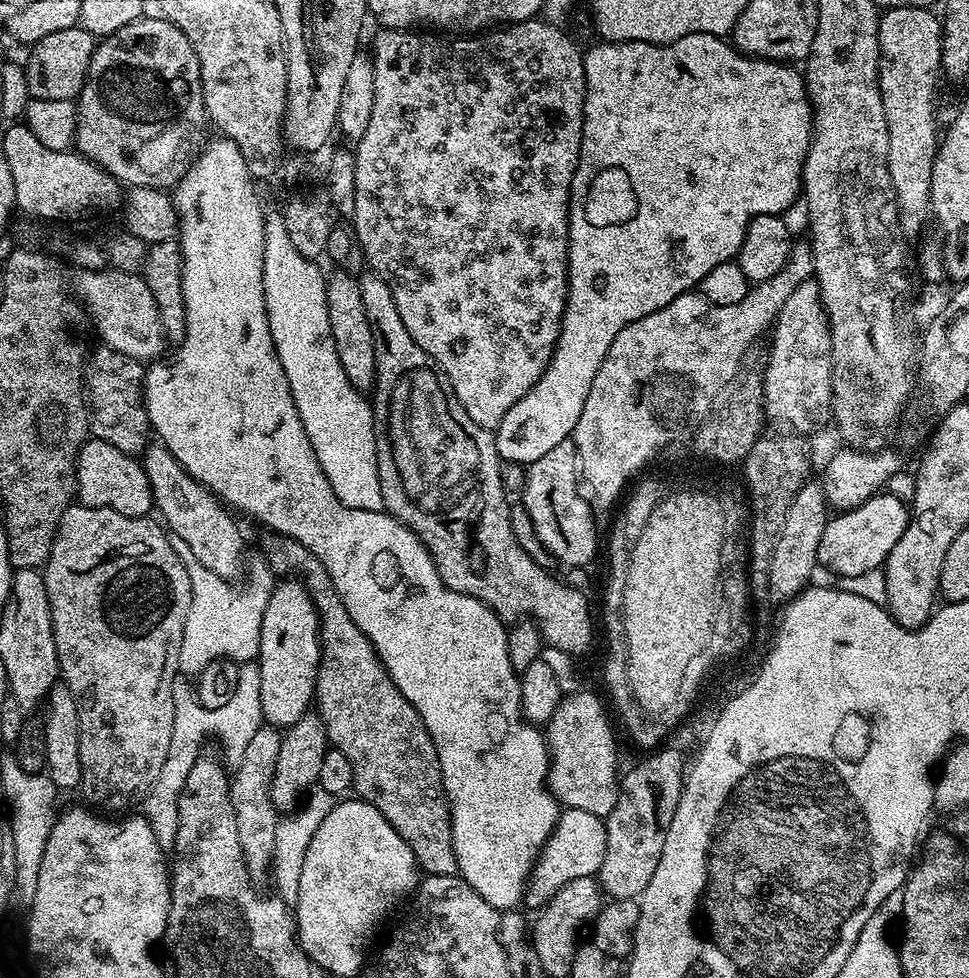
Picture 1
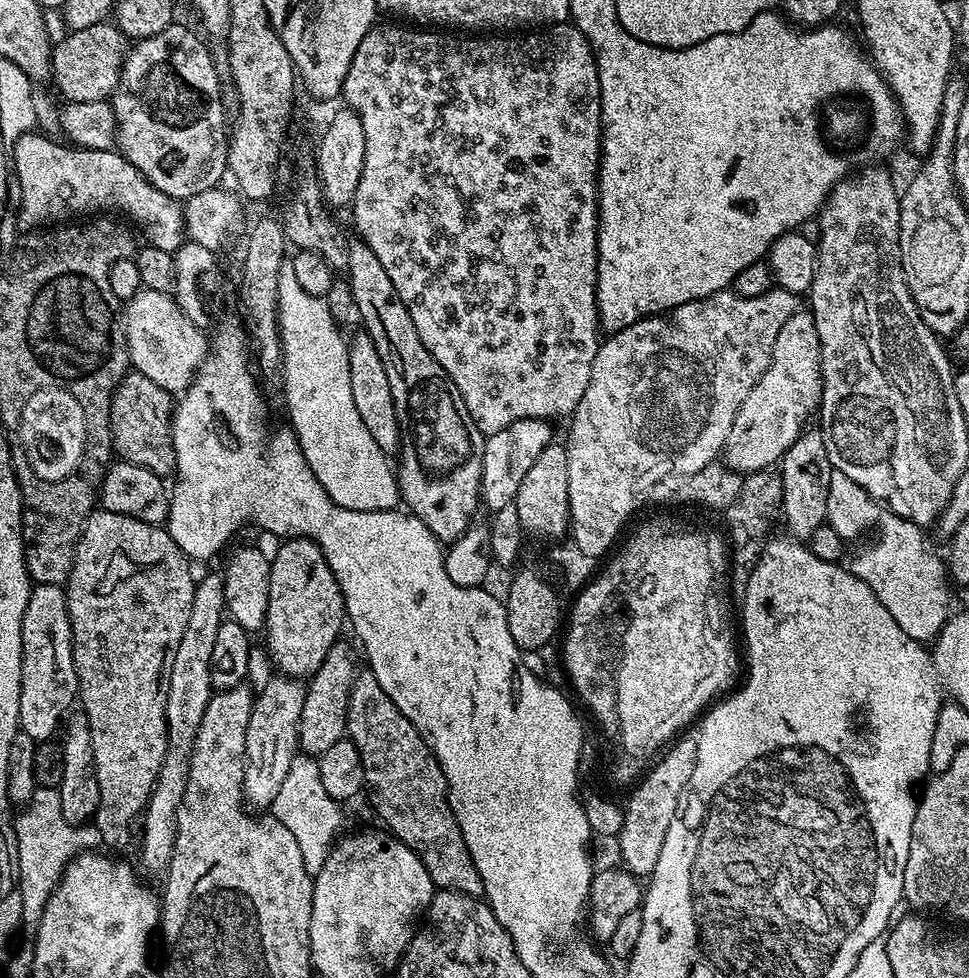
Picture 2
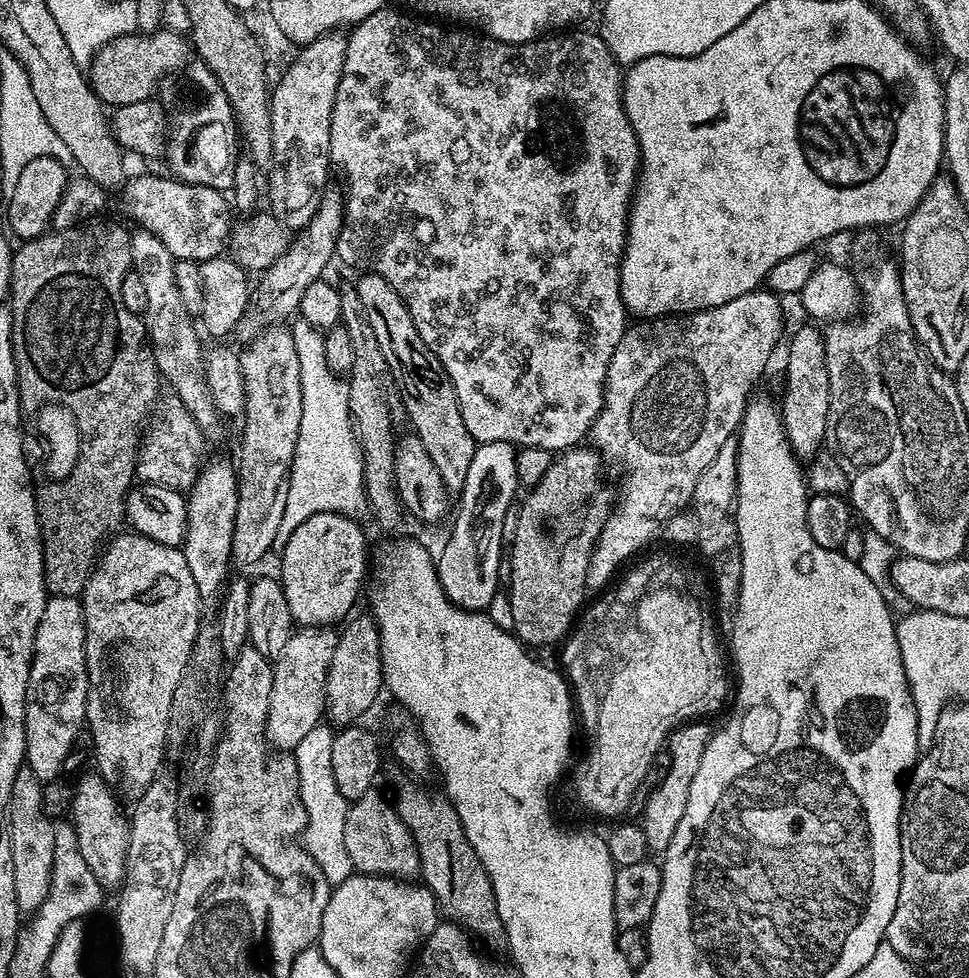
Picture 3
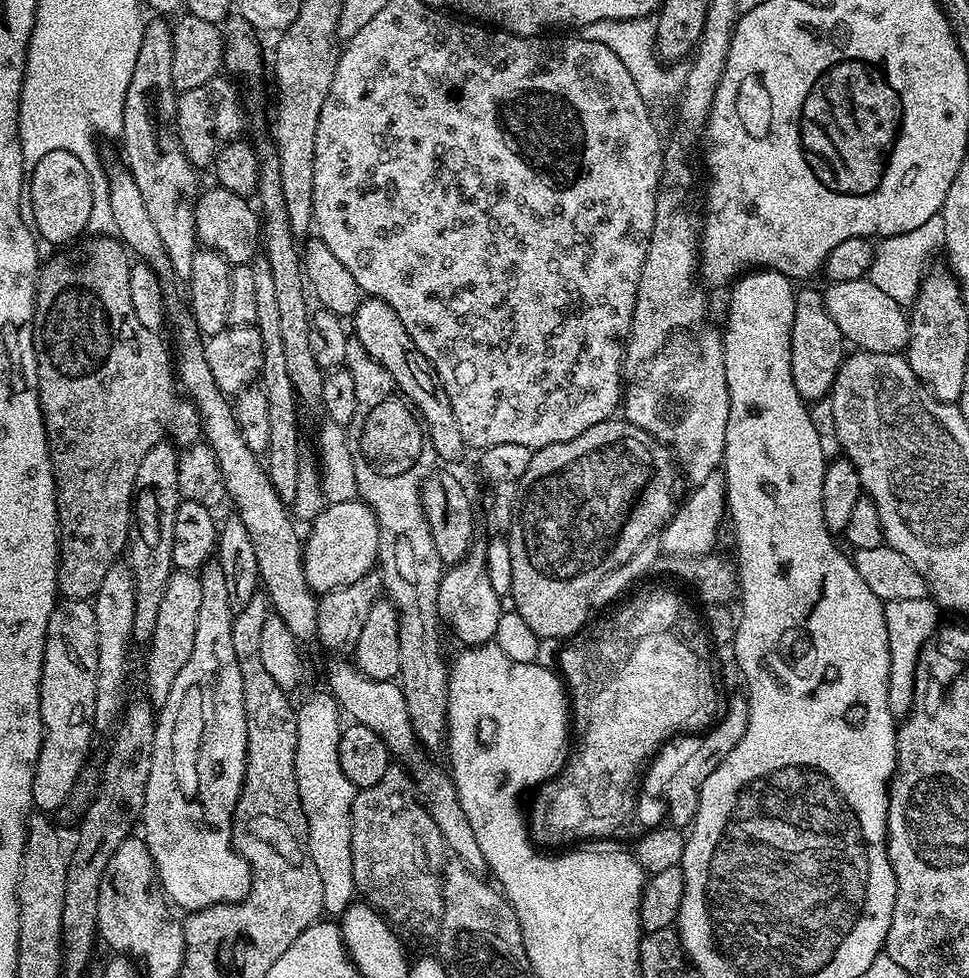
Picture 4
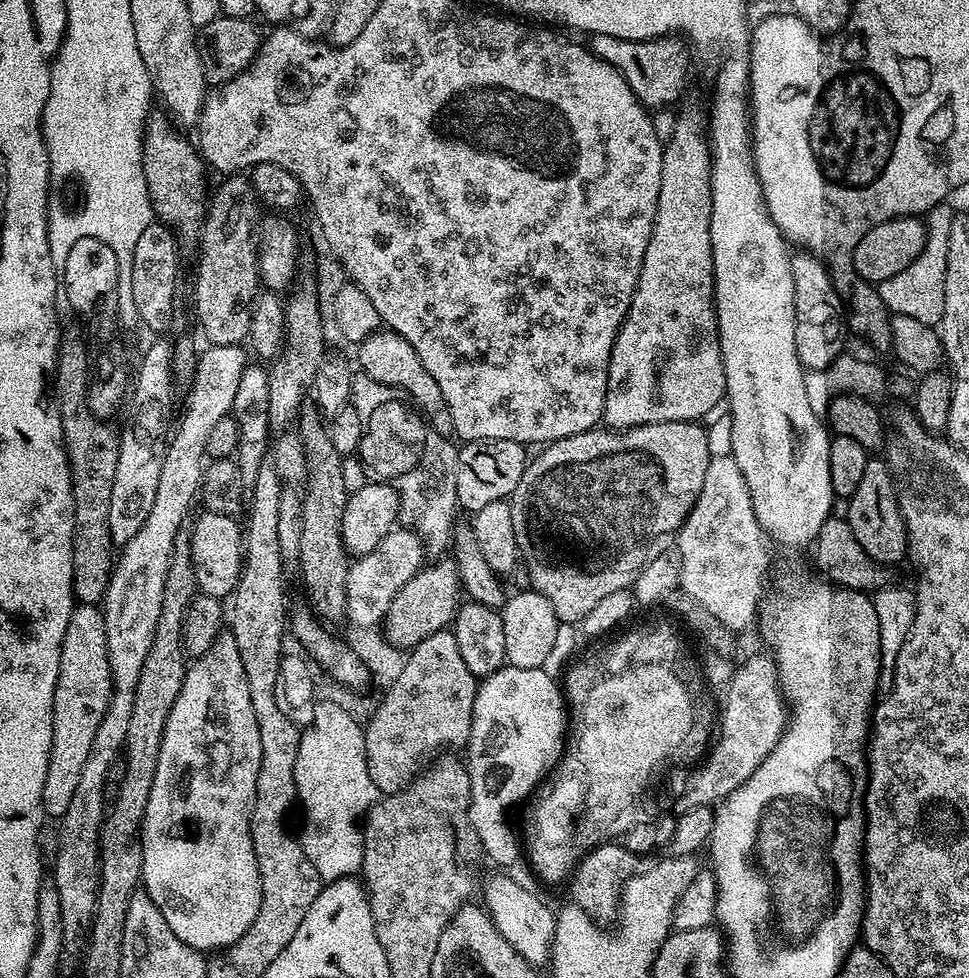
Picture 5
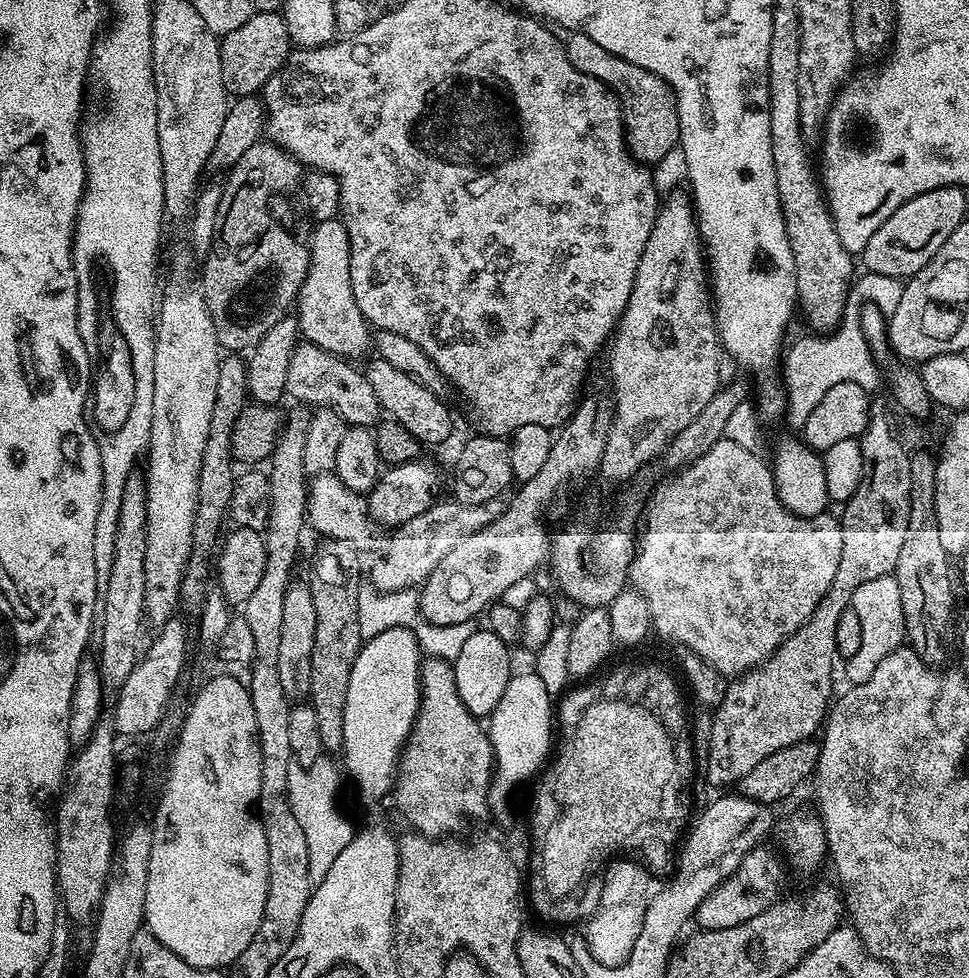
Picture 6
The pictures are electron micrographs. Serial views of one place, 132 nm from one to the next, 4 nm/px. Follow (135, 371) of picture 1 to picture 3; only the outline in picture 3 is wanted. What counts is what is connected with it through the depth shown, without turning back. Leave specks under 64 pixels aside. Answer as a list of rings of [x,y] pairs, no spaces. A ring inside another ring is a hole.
[[[175,394],[163,397],[159,412],[160,417],[156,421],[155,419],[151,421],[152,429],[149,432],[147,429],[139,441],[136,454],[136,480],[187,493],[194,486],[194,482],[200,476],[201,468],[206,463],[204,435],[198,422],[194,422],[190,410],[186,410],[184,403]]]

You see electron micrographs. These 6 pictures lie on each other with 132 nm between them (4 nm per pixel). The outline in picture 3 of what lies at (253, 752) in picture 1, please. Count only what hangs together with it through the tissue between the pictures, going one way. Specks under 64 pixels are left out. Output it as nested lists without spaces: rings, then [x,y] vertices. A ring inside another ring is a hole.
[[[331,627],[300,628],[272,666],[274,686],[270,686],[270,714],[266,714],[268,742],[276,750],[293,750],[298,742],[321,723],[325,715],[324,695],[330,658],[334,658],[337,633]]]

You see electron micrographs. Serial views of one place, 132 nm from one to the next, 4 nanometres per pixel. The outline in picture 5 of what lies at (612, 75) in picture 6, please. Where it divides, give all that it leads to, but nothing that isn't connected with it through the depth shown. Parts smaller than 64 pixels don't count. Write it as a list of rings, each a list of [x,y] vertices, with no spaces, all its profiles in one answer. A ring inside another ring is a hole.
[[[610,34],[592,36],[590,51],[614,66],[626,78],[630,90],[639,98],[641,104],[649,110],[664,110],[684,92],[688,84],[688,71],[692,68],[693,53],[689,45],[679,35],[659,36],[656,40],[619,40]]]

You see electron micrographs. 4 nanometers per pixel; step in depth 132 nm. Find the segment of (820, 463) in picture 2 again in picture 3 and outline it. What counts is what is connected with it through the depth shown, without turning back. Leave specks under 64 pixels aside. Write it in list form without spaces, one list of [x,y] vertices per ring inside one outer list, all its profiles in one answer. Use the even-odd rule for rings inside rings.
[[[819,327],[800,328],[788,344],[788,361],[784,364],[784,397],[779,397],[778,411],[792,453],[801,462],[808,462],[825,447],[824,435],[830,414],[830,378],[826,374],[826,346]]]

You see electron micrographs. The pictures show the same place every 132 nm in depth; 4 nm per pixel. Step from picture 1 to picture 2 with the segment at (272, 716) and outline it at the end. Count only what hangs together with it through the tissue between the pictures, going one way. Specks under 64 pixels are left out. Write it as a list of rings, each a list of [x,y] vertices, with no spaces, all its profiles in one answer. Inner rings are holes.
[[[305,536],[288,538],[270,560],[270,602],[266,606],[266,622],[263,631],[268,632],[267,653],[277,673],[293,678],[310,678],[322,666],[330,646],[341,639],[340,627],[345,627],[342,590],[326,562],[320,547]]]

